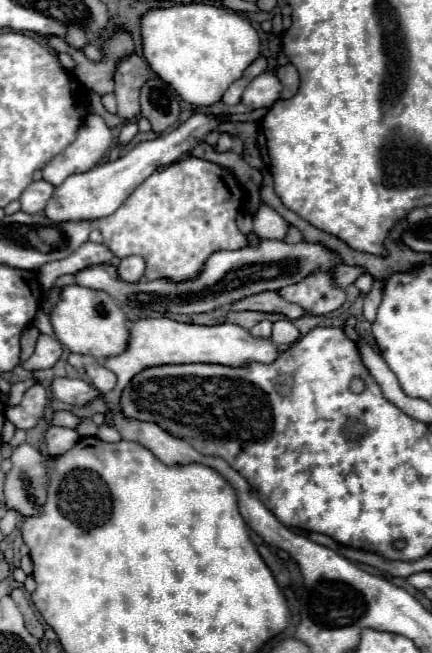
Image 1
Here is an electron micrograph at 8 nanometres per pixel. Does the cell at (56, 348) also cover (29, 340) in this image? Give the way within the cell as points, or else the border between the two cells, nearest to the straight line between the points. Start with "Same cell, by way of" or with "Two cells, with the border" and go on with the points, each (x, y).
Two cells, with the border (22, 361), (28, 360), (34, 354), (38, 337), (41, 334)

